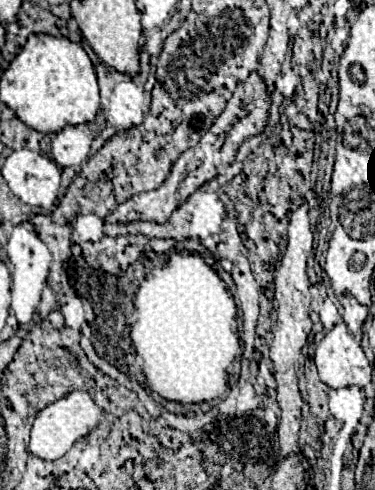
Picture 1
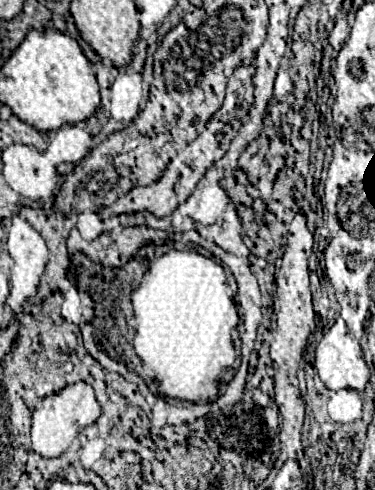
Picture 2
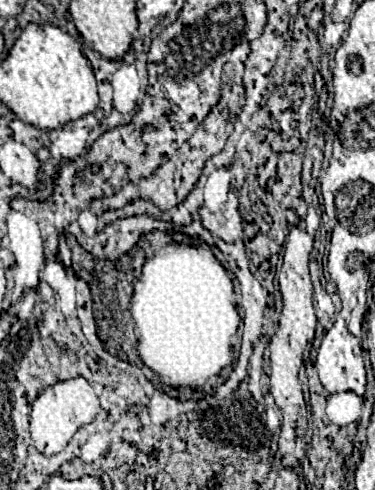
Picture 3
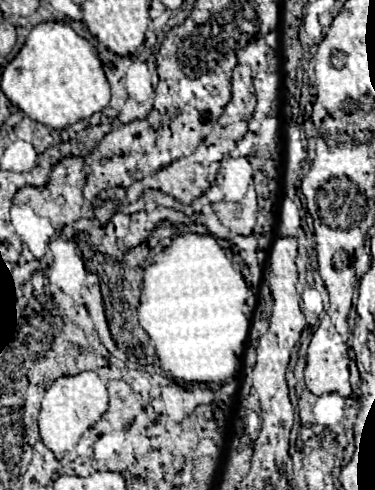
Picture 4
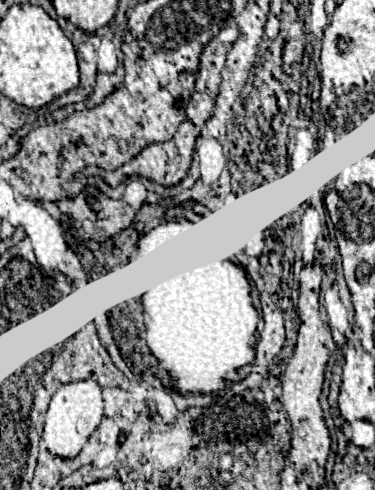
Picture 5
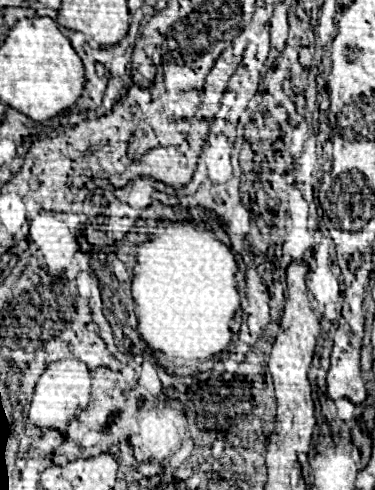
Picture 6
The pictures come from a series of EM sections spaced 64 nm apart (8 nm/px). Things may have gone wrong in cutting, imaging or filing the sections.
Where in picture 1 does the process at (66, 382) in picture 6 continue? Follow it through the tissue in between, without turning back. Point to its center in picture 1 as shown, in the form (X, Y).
(57, 427)

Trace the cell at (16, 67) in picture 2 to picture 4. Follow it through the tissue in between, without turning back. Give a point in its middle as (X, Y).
(57, 79)

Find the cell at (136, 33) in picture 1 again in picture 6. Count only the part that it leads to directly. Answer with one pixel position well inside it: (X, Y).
(95, 3)

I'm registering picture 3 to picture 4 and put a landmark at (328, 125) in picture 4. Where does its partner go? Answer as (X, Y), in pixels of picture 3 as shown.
(344, 126)

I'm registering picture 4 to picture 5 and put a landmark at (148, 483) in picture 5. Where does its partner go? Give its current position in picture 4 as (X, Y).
(158, 472)

